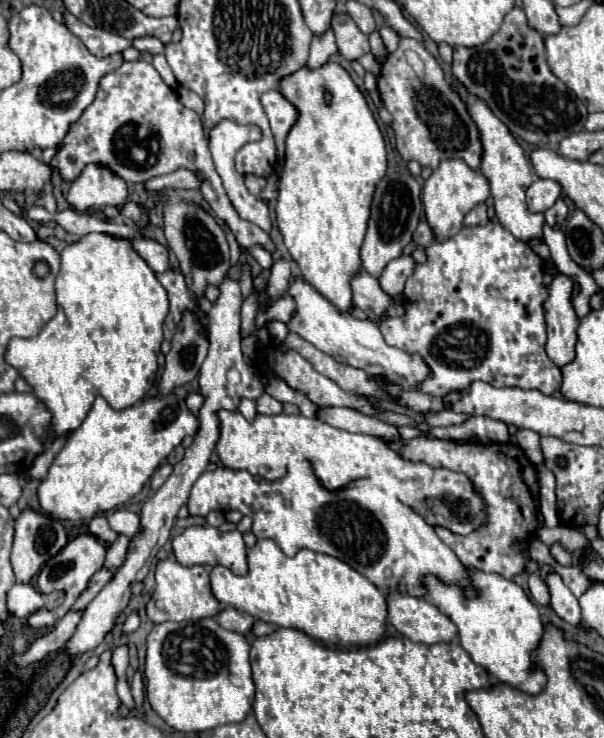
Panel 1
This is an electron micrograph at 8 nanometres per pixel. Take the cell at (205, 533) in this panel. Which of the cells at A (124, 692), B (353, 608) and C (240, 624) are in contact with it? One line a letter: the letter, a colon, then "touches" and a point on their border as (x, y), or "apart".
A: apart
B: touches (231, 570)
C: apart

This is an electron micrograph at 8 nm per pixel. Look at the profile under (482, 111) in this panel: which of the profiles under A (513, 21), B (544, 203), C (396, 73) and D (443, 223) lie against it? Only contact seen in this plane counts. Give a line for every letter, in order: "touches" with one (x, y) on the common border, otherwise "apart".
A: touches (486, 104)
B: touches (526, 201)
C: touches (470, 118)
D: touches (488, 181)

